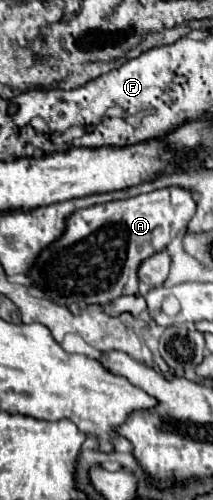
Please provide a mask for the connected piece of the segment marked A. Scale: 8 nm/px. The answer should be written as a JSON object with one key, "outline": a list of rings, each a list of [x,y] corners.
{"outline":[[[163,188],[127,200],[115,200],[107,204],[81,208],[67,218],[67,226],[63,234],[55,242],[45,246],[45,250],[41,250],[41,254],[37,256],[35,264],[29,268],[27,276],[33,282],[31,288],[35,288],[39,294],[45,294],[49,300],[55,300],[55,304],[69,308],[81,308],[91,304],[105,308],[119,296],[139,294],[137,270],[141,262],[165,250],[167,244],[187,228],[187,222],[191,220],[193,214],[195,214],[195,198],[191,192],[183,188]]]}

